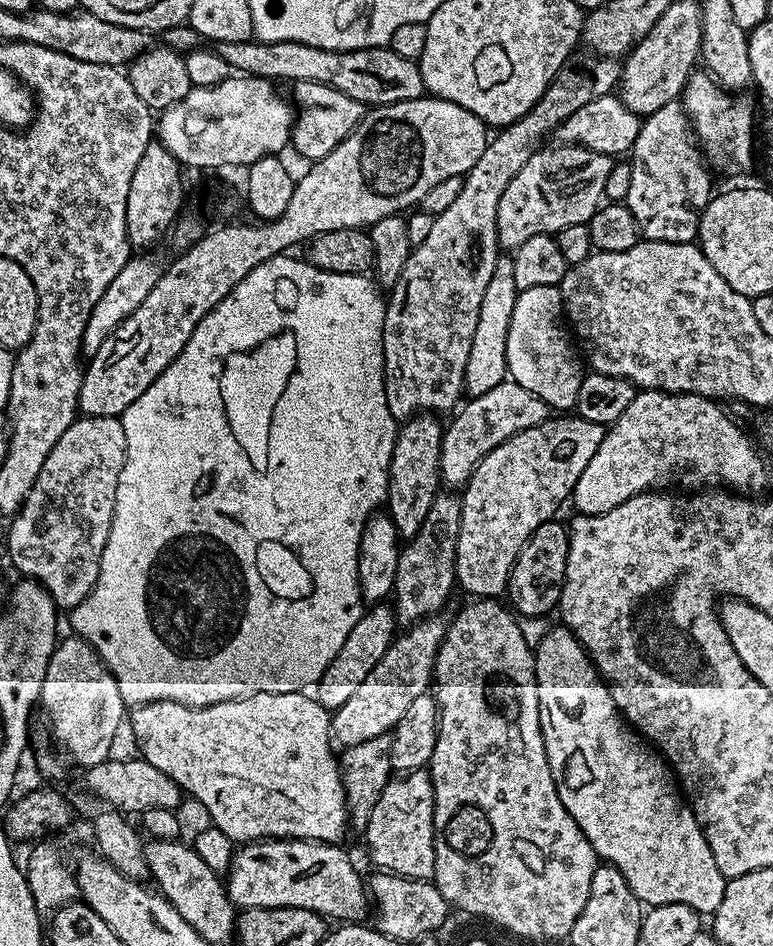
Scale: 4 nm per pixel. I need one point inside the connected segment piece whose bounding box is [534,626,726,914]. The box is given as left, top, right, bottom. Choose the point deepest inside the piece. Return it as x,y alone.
620,790

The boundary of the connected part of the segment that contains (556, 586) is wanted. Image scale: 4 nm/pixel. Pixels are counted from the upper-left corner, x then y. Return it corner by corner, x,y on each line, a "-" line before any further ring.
553,518
547,520
546,522
542,522
542,526
538,526
538,530
534,530
534,534
530,534
530,538
527,540
527,542
524,543
524,545
522,546
522,550
518,554
518,558
514,562
514,566
512,567
512,573
510,573
508,576
508,587
506,589
506,597
508,596
509,601
507,600
507,603
511,605
511,607
515,609
515,611
519,613
521,617
548,616
549,613
551,613
551,608
553,611
553,609
555,609
557,605
559,605
560,603
560,591
562,590
562,586
564,585
564,575
566,574
566,554
568,553
568,529
567,527
565,527
563,523
560,525
558,521
559,519

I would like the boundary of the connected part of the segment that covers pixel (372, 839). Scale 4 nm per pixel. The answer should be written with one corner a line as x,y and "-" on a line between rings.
427,771
405,772
388,781
382,798
370,814
362,836
368,843
368,856
377,869
393,872
411,880
431,881
436,874
436,837
434,826
434,786

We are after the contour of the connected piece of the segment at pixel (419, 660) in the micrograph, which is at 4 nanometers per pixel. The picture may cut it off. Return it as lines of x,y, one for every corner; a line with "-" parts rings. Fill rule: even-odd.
440,614
427,616
424,620
405,627
393,639
386,654
382,654
378,666
374,666
374,670
366,674
358,690
354,690
354,694
341,708
331,713
330,740
337,749
358,746
358,742
389,735
402,714
406,714
407,708
414,703
414,698
429,691
436,670
436,655
448,629
448,624
442,617

